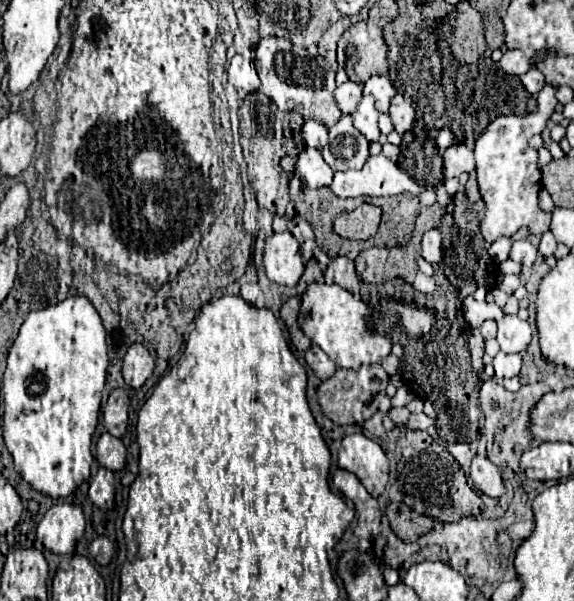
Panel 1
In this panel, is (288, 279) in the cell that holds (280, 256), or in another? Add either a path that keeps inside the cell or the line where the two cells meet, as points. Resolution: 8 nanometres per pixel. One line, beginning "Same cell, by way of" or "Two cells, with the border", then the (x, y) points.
Same cell, by way of (284, 268)

